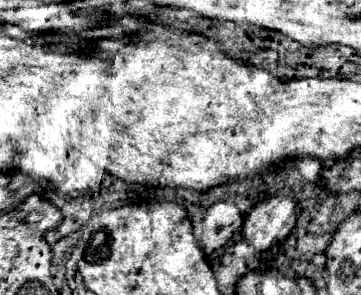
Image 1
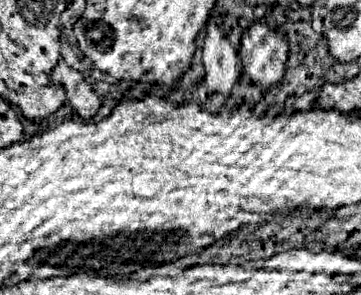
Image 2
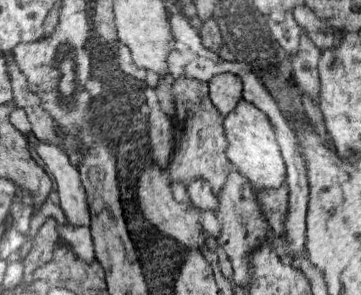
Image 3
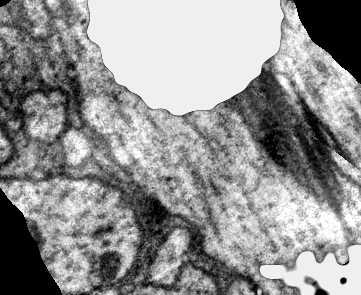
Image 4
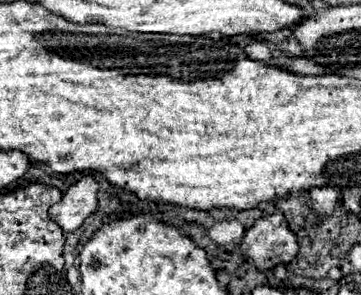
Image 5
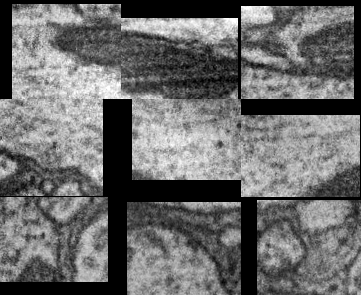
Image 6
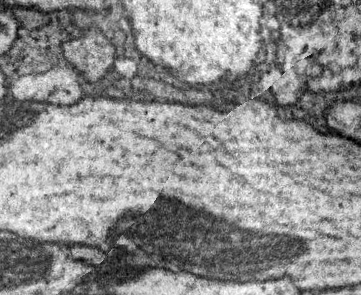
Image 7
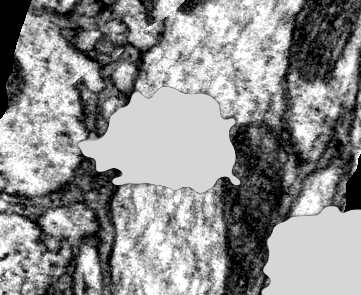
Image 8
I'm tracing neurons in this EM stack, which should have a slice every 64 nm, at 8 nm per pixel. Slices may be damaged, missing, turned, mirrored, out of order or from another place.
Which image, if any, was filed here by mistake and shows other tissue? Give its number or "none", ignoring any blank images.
3

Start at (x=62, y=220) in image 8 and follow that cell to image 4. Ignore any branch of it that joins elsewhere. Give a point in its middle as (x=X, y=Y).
(x=162, y=269)

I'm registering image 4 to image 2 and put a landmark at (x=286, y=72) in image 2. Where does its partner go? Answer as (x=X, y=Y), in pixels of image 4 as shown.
(x=47, y=85)

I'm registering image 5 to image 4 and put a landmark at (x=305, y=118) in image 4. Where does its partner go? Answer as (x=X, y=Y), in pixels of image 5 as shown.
(x=156, y=42)

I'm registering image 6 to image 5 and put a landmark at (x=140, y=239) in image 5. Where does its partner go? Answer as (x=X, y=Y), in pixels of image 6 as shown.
(x=150, y=240)

